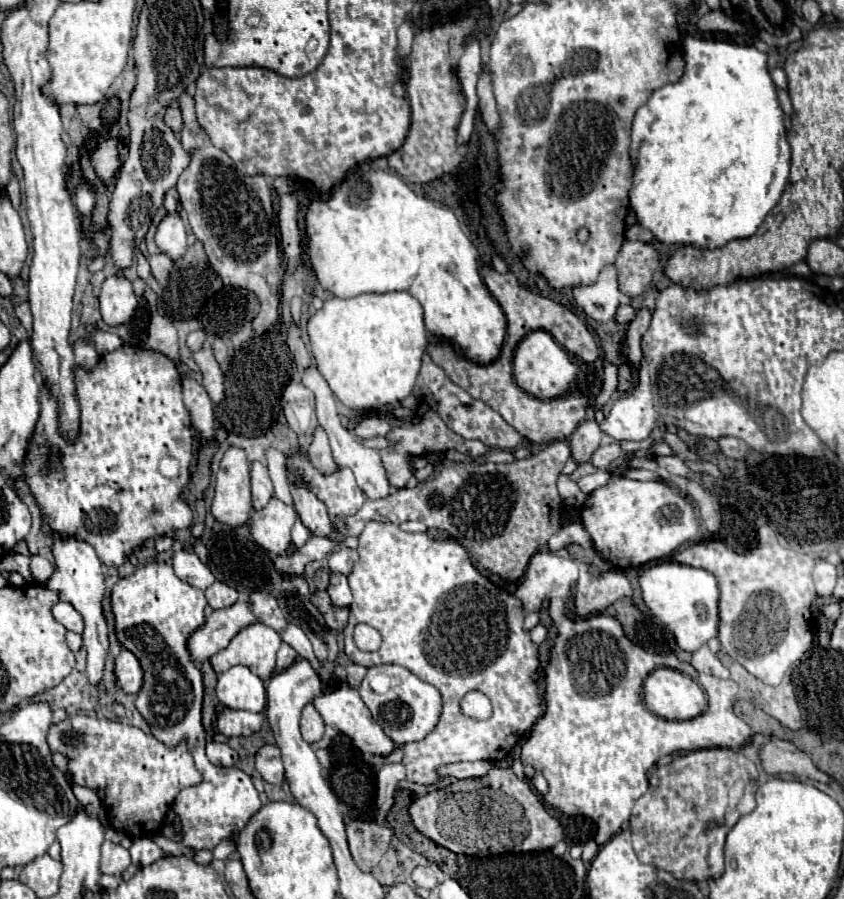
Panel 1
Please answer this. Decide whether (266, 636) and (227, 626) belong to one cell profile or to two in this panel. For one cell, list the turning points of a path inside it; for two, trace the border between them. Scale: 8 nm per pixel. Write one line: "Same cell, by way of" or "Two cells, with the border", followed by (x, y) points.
Two cells, with the border (209, 660), (214, 653), (226, 649), (234, 635), (237, 635), (244, 627), (249, 627), (252, 623), (257, 622)

